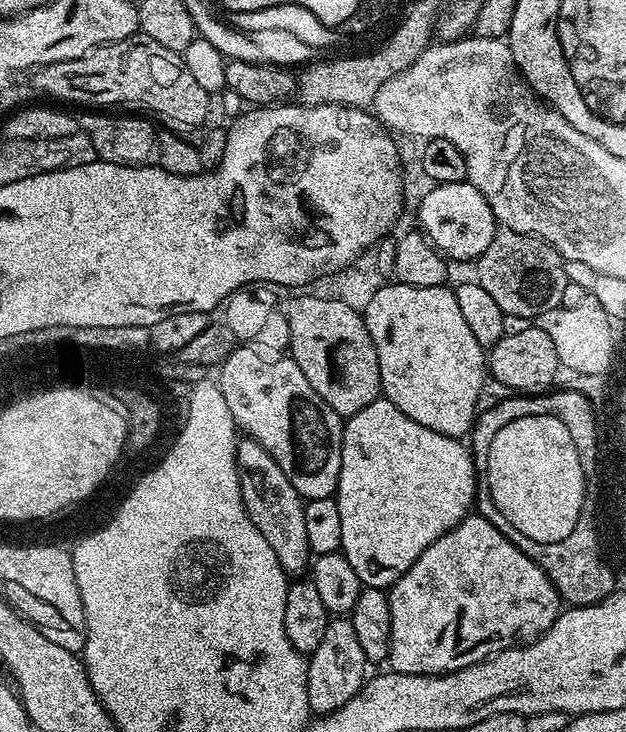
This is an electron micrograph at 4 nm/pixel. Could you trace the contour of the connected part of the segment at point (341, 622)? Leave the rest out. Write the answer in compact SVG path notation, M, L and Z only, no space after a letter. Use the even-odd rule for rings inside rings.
M332 618L326 626L326 634L322 634L322 642L318 642L318 650L310 653L306 660L308 677L306 678L306 694L309 709L316 716L325 716L327 712L338 710L358 694L364 685L366 661L362 654L362 646L358 646L358 637L354 634L351 619Z

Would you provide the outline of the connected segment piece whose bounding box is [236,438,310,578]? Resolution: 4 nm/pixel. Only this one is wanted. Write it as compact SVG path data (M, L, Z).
M244 438L237 443L236 469L240 472L242 502L250 522L254 522L262 538L270 542L270 550L274 550L284 573L289 578L303 577L310 568L305 501L298 494L298 490L294 490L290 478L282 474L278 462L274 462L274 458L270 458L270 454L266 454L266 450L256 440Z

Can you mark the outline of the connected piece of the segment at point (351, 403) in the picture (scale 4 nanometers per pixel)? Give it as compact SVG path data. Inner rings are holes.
M295 295L284 311L288 320L288 347L315 392L341 417L347 418L379 399L381 393L377 350L363 315L343 302Z

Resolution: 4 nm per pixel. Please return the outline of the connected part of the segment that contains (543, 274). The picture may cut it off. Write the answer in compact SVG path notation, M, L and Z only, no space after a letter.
M500 228L490 246L486 246L486 250L474 262L474 280L482 286L482 290L492 295L494 302L498 302L505 317L517 316L520 322L528 322L546 310L561 307L562 290L568 283L564 262L557 248L539 236Z

